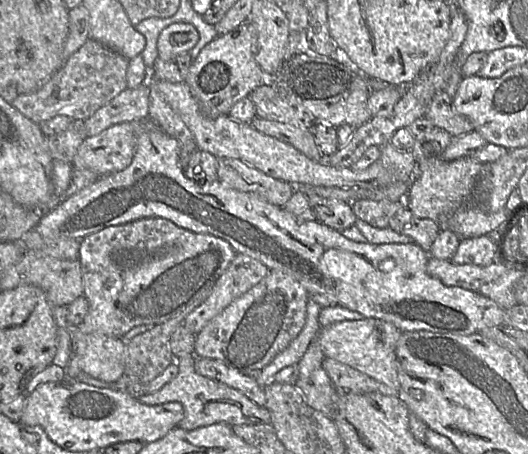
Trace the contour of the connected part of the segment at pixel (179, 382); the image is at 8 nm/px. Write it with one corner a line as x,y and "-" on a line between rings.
194,353
179,356
177,376
161,389
154,393
146,393
138,400
145,405
158,405
171,401
181,403
184,407
184,417
176,427
184,430
193,430
214,423
225,423
230,426
271,423
271,415
266,407
257,405
242,392
222,382
197,373
195,371
196,359

